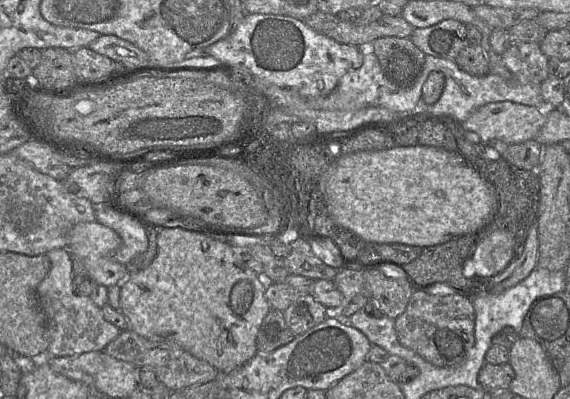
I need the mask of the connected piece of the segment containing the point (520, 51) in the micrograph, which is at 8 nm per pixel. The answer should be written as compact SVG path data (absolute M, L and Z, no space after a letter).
M511 43L500 55L503 65L522 84L543 82L549 77L548 58L536 43Z

